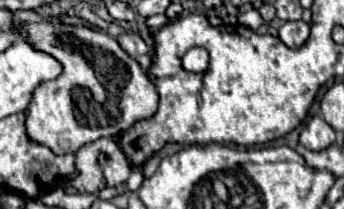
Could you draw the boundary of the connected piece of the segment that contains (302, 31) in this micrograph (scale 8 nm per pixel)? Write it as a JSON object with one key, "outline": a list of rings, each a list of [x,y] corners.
{"outline":[[[297,20],[297,22],[285,22],[281,28],[279,28],[279,40],[283,44],[287,44],[289,48],[299,48],[307,42],[307,36],[309,36],[309,24],[305,24],[303,20]]]}

